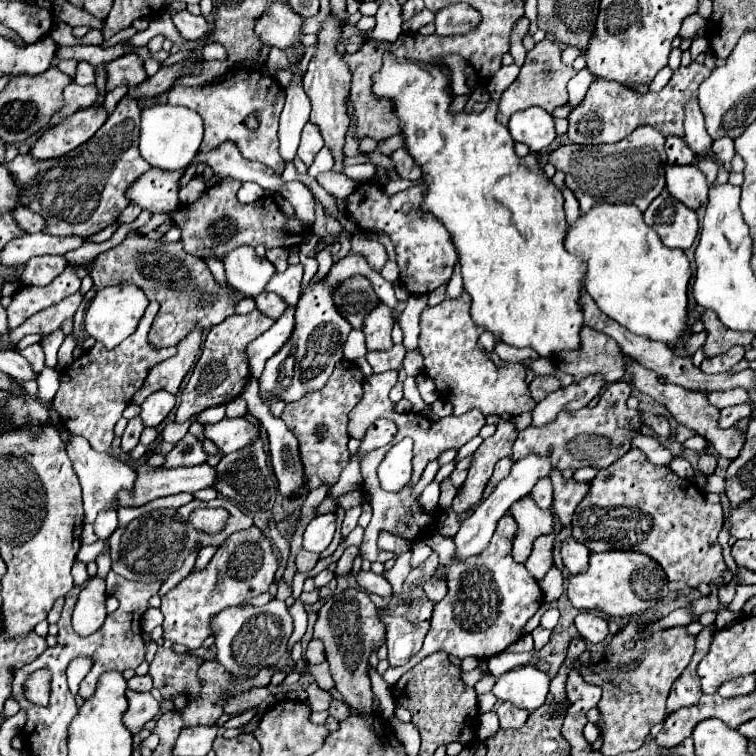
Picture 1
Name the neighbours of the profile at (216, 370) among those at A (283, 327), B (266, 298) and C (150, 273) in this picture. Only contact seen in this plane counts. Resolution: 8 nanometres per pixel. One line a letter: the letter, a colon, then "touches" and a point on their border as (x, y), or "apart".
A: touches (249, 343)
B: touches (264, 314)
C: touches (221, 321)

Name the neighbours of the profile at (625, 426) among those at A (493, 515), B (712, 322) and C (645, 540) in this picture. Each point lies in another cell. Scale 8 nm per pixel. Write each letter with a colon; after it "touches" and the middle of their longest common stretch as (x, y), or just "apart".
A: touches (540, 455)
B: apart
C: touches (611, 463)

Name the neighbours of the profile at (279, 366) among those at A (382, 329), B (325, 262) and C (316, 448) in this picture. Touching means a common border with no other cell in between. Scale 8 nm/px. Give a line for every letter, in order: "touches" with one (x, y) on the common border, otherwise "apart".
A: touches (386, 305)
B: touches (324, 276)
C: touches (318, 388)

